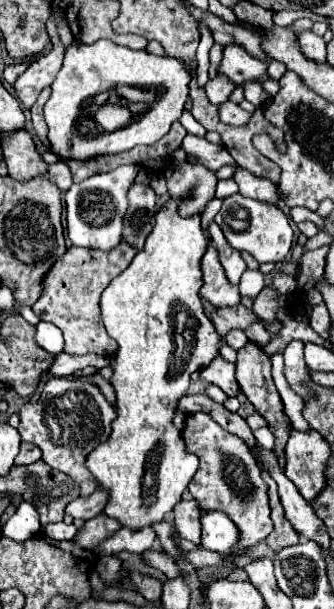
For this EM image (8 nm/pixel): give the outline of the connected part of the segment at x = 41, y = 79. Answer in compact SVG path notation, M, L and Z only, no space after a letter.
M50 16L48 20L48 32L50 36L54 36L54 48L46 54L46 56L40 56L36 58L28 68L26 72L16 80L16 92L18 92L18 100L20 104L30 110L32 104L36 102L36 98L40 96L40 92L50 86L56 78L56 72L58 68L62 66L62 58L64 58L64 48L58 40L58 34L56 34L56 28L54 28L54 18Z

